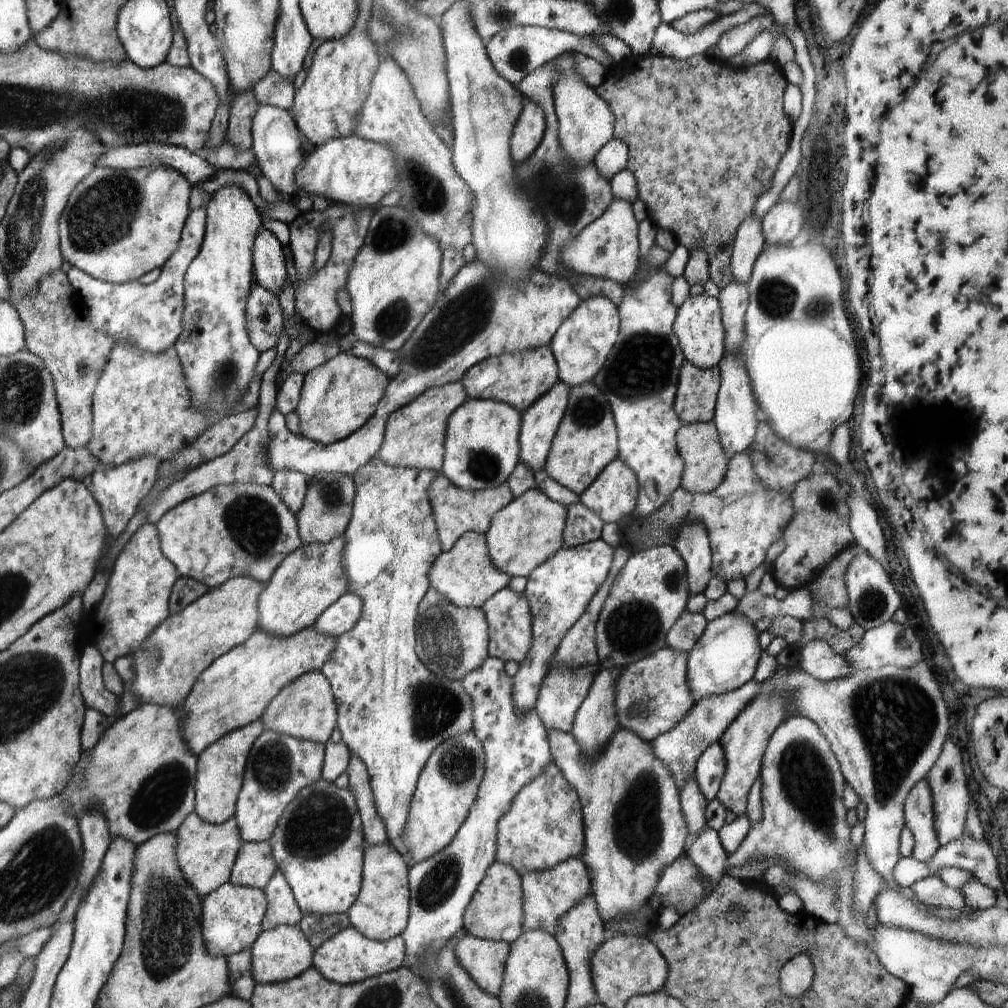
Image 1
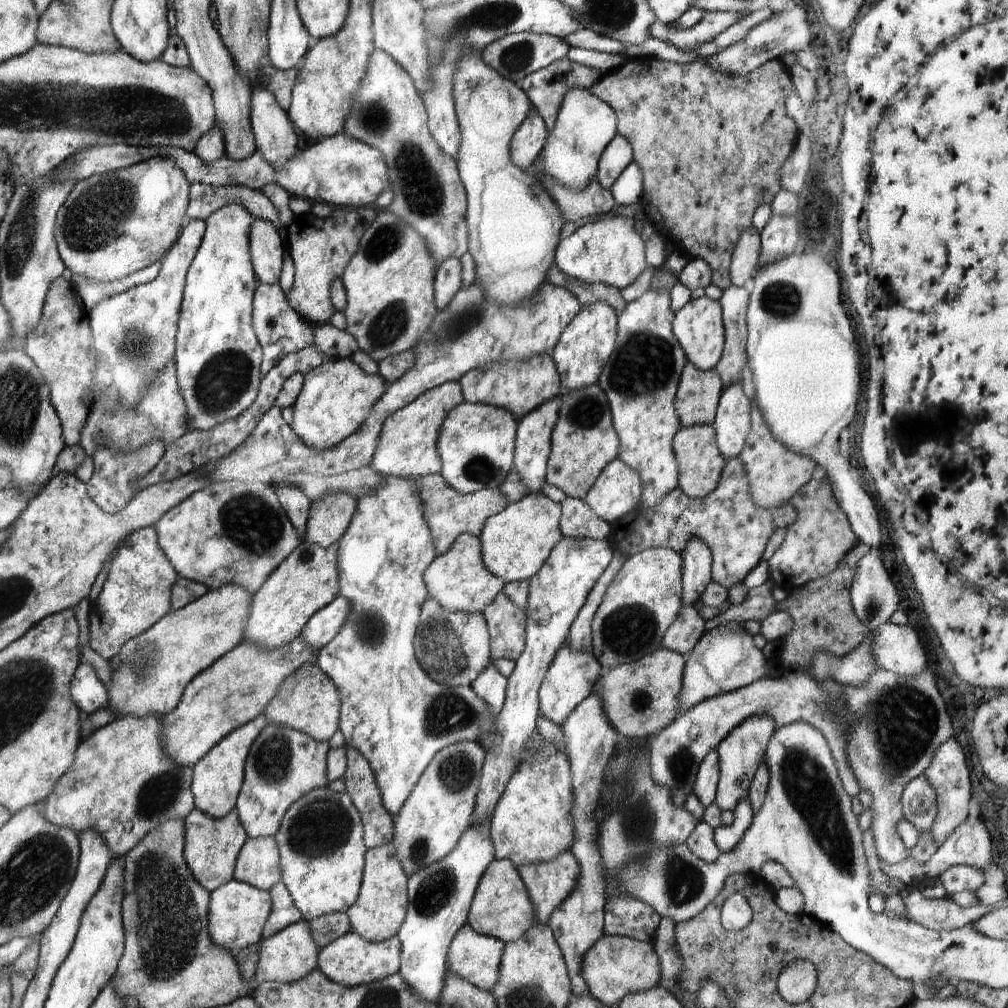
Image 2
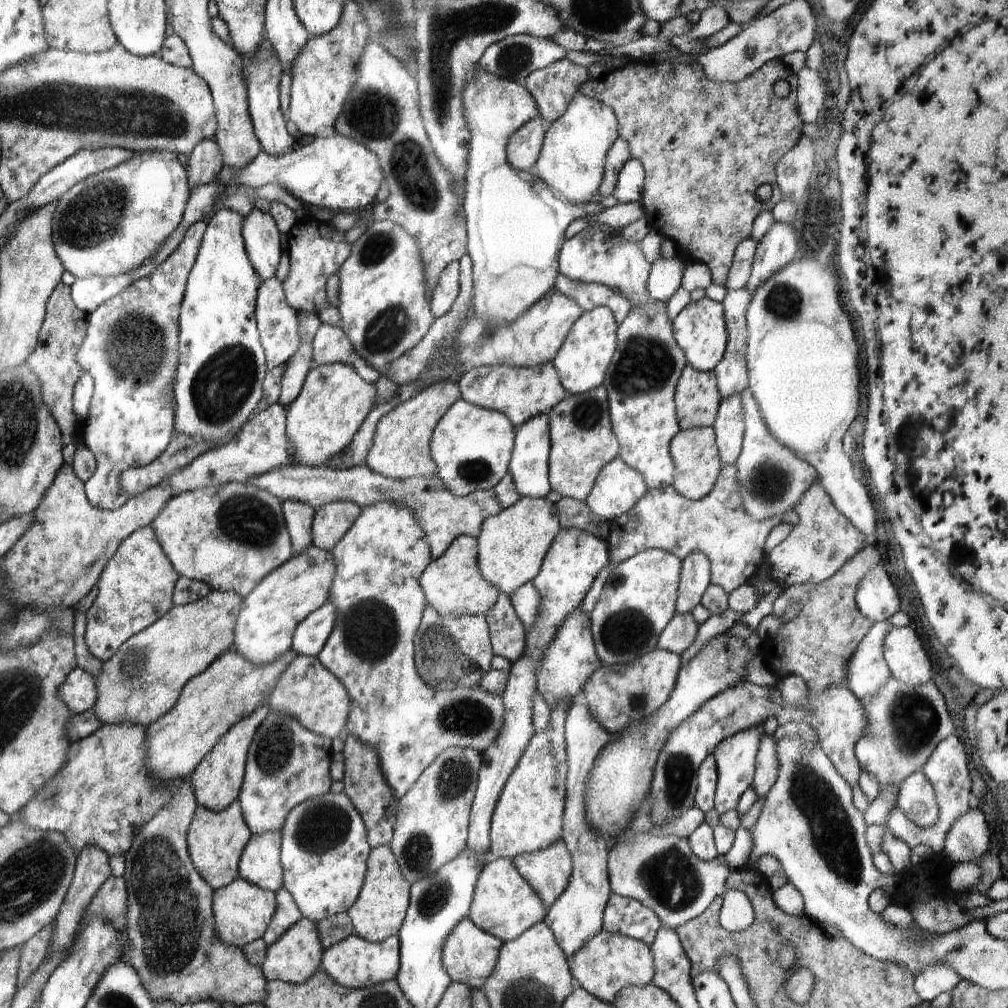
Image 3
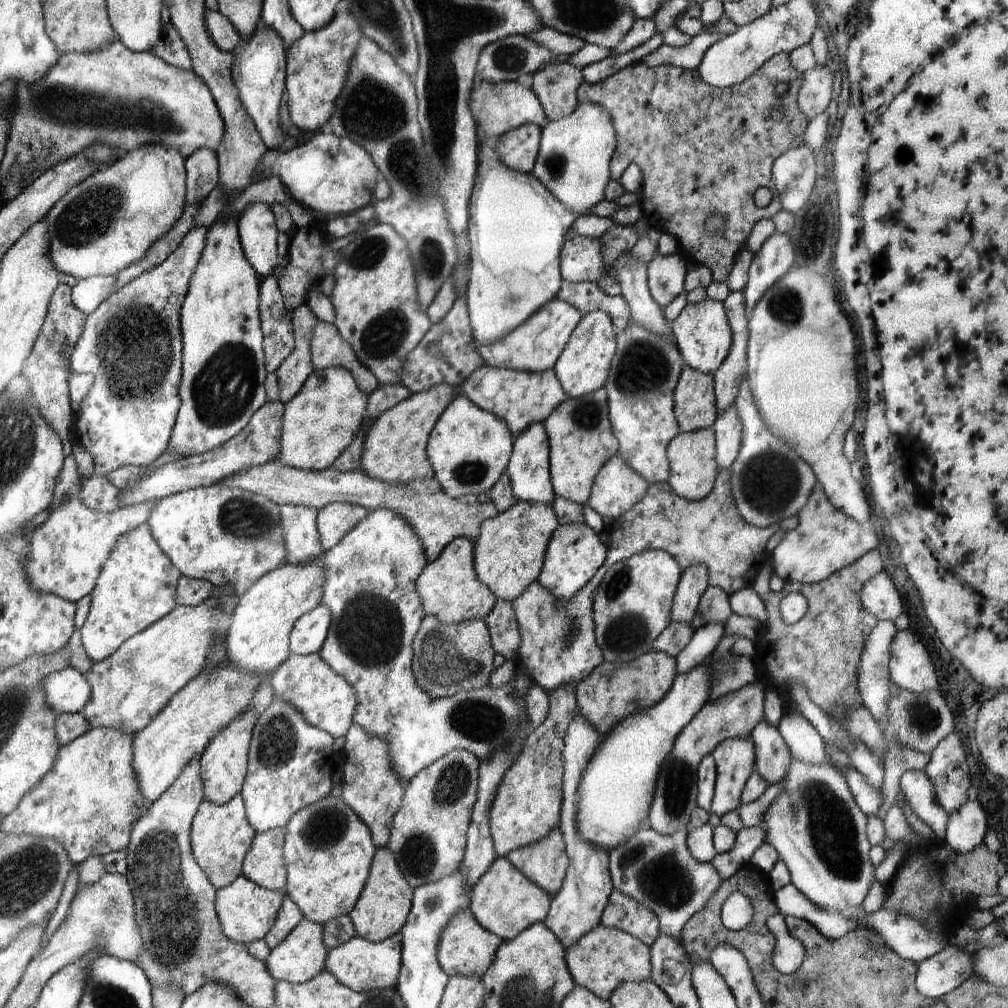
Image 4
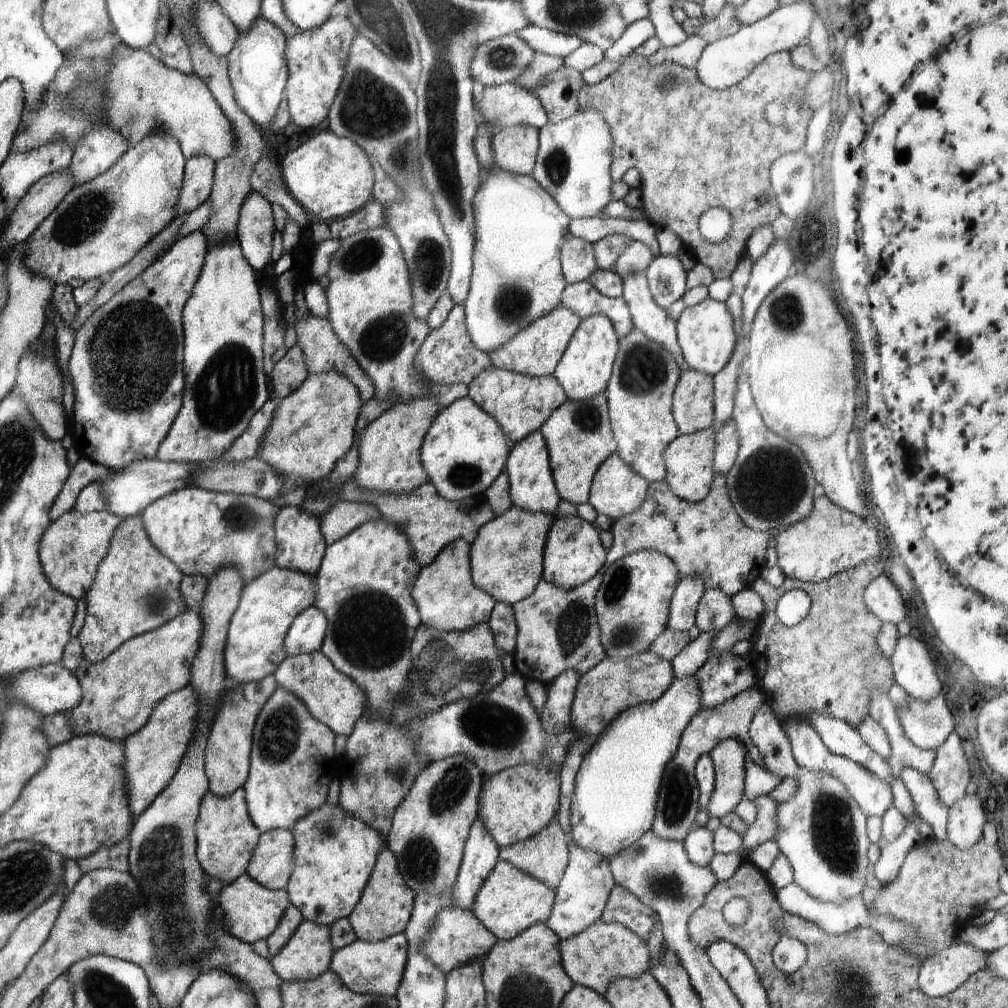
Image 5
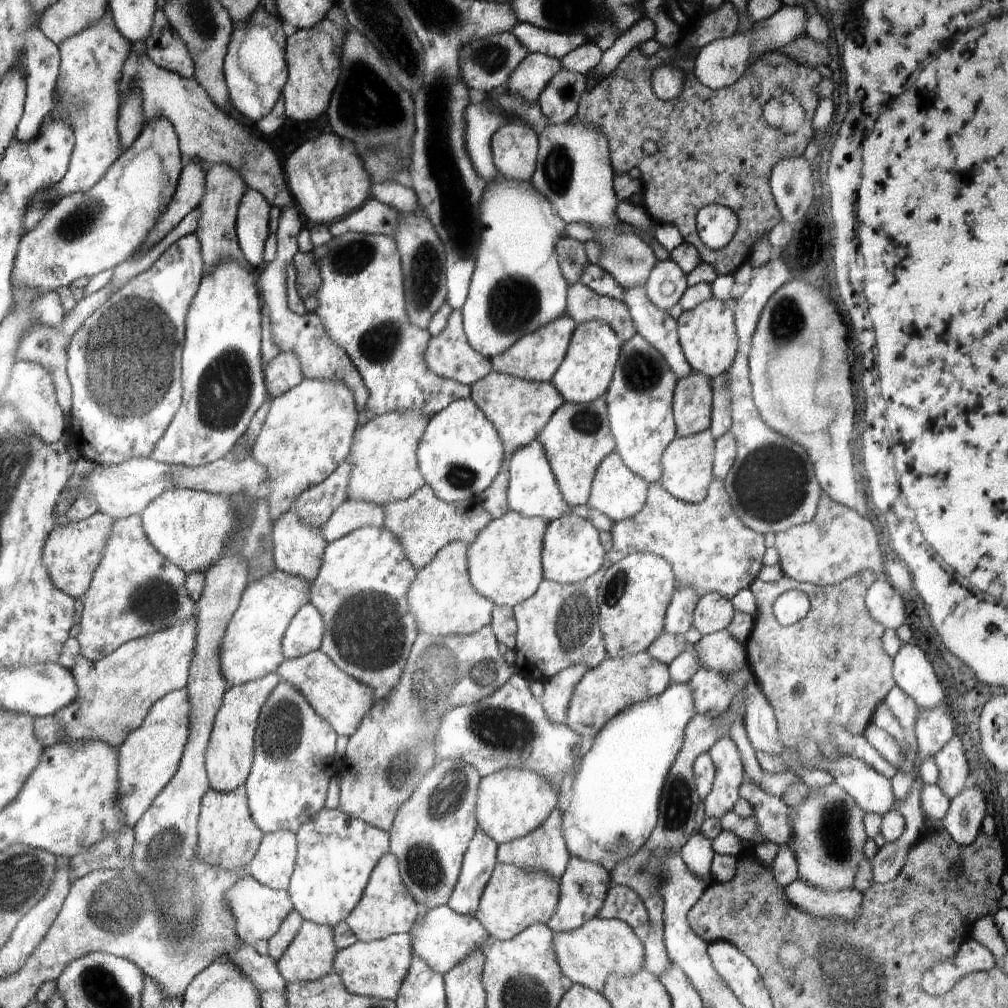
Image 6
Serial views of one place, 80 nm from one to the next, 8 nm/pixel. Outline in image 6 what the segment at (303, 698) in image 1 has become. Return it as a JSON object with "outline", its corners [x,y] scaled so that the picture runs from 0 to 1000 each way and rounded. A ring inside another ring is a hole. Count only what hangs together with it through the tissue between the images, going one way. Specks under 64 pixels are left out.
{"outline":[[[311,646],[298,653],[284,655],[275,664],[279,673],[288,677],[290,681],[296,681],[300,689],[312,702],[313,708],[321,712],[331,722],[333,729],[349,731],[353,728],[361,709],[368,704],[371,695],[369,681],[360,679],[342,669],[321,647]]]}

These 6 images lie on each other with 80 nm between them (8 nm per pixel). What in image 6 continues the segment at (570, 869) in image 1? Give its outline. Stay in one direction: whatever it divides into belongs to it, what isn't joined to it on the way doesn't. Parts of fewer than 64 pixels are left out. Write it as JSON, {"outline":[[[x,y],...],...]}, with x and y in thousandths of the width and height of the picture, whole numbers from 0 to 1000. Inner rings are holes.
{"outline":[[[551,803],[527,827],[495,838],[494,855],[512,859],[515,863],[524,863],[524,866],[539,866],[548,871],[548,874],[555,875],[566,851],[558,825],[557,810],[558,808]]]}

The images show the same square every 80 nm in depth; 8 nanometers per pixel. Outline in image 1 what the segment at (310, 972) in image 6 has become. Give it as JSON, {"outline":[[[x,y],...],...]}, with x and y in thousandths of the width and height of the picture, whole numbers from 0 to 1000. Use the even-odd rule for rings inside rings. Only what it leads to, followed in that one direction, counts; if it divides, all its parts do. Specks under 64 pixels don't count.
{"outline":[[[280,918],[261,924],[248,940],[250,946],[250,969],[253,975],[274,976],[298,968],[311,958],[312,940],[302,929],[298,919]]]}

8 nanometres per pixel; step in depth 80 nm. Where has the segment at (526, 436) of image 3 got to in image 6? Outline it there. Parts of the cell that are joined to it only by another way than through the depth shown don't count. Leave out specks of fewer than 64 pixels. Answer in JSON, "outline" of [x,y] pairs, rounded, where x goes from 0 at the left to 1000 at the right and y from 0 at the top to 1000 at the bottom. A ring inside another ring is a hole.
{"outline":[[[532,436],[530,438],[526,438],[524,442],[518,442],[518,444],[508,445],[503,452],[505,459],[503,466],[505,469],[505,482],[503,487],[504,506],[510,507],[513,510],[518,510],[522,514],[538,514],[543,519],[550,516],[554,516],[557,512],[560,512],[562,508],[567,507],[567,502],[562,499],[562,496],[556,489],[556,484],[552,479],[552,474],[546,465],[543,453],[541,452],[540,444]]]}

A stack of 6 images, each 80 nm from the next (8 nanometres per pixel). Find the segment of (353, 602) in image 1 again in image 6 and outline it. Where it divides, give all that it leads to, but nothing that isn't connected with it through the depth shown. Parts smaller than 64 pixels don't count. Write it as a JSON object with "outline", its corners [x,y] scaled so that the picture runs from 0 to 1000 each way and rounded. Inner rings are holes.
{"outline":[[[304,597],[294,609],[280,633],[281,657],[298,653],[318,644],[321,630],[321,617],[317,607],[308,597]]]}

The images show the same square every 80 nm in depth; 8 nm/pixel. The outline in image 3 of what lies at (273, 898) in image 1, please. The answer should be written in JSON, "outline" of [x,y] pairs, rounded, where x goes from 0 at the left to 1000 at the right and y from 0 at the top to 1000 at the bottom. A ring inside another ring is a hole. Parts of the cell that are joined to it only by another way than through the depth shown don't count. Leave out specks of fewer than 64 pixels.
{"outline":[[[281,880],[274,887],[274,905],[270,909],[270,915],[266,917],[261,933],[265,938],[272,937],[286,921],[294,918],[300,911],[298,903],[294,900],[290,889]]]}

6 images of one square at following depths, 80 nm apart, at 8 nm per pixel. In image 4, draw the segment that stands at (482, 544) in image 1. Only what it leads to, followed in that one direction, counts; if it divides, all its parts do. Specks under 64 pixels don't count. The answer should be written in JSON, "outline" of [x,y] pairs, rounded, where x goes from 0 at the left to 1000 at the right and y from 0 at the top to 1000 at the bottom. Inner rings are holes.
{"outline":[[[452,534],[438,546],[433,557],[427,558],[413,577],[422,611],[430,611],[439,619],[458,619],[464,615],[481,615],[490,604],[492,591],[472,573],[470,539],[464,534]]]}

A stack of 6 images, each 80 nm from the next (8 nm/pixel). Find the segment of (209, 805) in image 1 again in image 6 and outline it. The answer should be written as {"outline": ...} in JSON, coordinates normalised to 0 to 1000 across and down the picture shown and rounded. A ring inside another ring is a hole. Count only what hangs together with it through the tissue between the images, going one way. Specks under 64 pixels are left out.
{"outline":[[[276,667],[238,680],[228,680],[213,711],[208,738],[204,745],[204,764],[209,783],[229,786],[243,778],[251,758],[252,732],[258,704],[279,675]]]}

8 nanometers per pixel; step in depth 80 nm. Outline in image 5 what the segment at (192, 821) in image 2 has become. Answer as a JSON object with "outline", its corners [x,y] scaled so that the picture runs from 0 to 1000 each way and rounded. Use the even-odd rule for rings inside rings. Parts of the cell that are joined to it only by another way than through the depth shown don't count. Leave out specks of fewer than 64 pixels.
{"outline":[[[242,782],[225,792],[214,791],[209,786],[201,792],[193,831],[196,832],[197,857],[205,870],[222,878],[233,875],[244,866],[258,829],[247,812]]]}

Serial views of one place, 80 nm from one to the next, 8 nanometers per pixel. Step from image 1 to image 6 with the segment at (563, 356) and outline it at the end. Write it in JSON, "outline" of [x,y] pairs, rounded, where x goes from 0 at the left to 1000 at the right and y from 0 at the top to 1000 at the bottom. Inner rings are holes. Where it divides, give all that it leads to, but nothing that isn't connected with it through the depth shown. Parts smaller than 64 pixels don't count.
{"outline":[[[585,317],[572,321],[566,334],[563,348],[549,374],[549,381],[559,398],[585,400],[600,393],[615,355],[617,340],[609,327],[596,317]]]}

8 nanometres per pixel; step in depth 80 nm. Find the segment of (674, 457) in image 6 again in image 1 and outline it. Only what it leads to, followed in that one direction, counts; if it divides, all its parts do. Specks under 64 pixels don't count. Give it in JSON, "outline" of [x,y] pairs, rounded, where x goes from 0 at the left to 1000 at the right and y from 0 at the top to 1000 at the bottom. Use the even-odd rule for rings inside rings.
{"outline":[[[708,419],[677,421],[671,431],[671,442],[679,460],[676,484],[687,490],[700,490],[710,486],[720,471],[723,452],[716,446]]]}

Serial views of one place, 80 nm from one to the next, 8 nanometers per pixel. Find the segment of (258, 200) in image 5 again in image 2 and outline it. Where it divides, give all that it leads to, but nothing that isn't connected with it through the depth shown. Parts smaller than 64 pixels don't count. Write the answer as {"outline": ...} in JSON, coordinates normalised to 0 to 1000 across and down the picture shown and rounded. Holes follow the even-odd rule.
{"outline":[[[254,214],[247,229],[249,262],[257,281],[277,280],[284,242],[275,223]]]}

